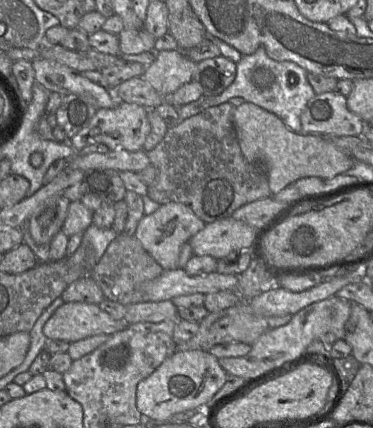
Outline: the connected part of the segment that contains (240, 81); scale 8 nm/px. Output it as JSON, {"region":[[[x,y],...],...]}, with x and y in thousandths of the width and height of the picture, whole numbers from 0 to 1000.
{"region":[[[708,112],[678,126],[651,129],[633,147],[633,180],[625,194],[582,224],[542,222],[531,234],[477,252],[477,276],[453,297],[469,294],[555,252],[614,238],[619,229],[646,227],[748,273],[761,290],[794,311],[810,311],[807,266],[823,238],[847,220],[823,187],[826,168],[783,143],[737,143]]]}

